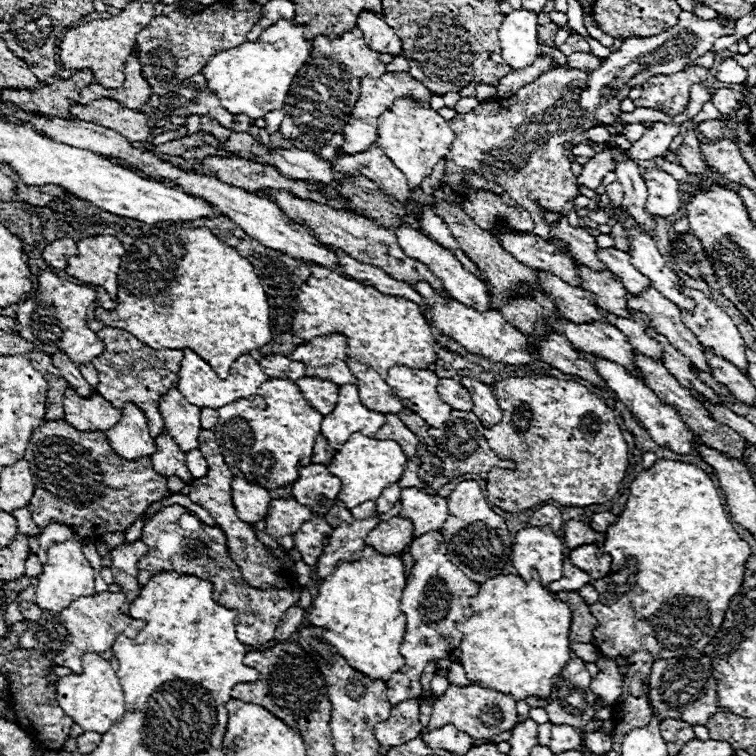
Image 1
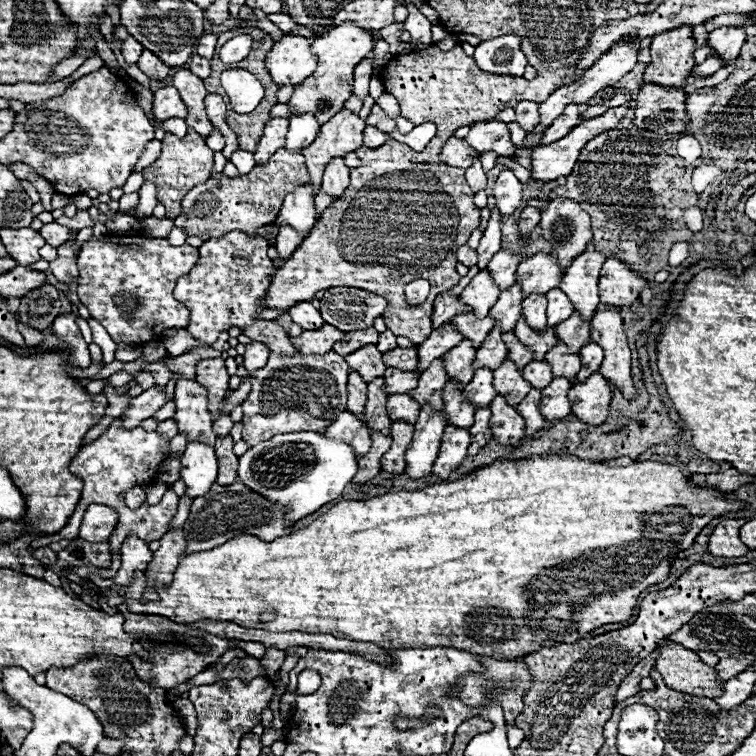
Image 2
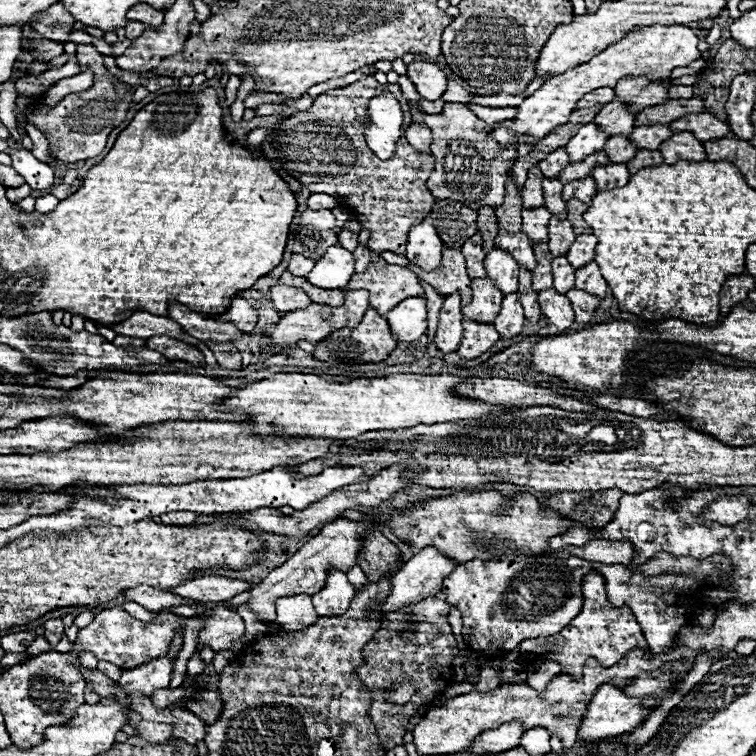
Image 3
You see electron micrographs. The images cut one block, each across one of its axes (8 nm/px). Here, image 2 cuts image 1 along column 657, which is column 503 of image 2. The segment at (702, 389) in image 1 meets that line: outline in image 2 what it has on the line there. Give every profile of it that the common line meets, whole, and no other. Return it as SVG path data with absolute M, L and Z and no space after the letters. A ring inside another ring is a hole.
M512 332L502 334L502 340L504 340L506 346L508 346L508 360L516 362L518 368L526 366L526 364L532 360L532 350L530 350L528 346L524 346L522 342L518 342Z

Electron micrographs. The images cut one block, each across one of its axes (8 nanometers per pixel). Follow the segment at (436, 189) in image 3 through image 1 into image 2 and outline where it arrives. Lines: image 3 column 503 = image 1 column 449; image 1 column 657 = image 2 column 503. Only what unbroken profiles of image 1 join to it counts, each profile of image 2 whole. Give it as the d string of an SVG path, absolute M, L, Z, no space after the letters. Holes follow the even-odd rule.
M504 34L476 46L474 60L480 70L500 76L524 76L526 56L518 48L518 36Z

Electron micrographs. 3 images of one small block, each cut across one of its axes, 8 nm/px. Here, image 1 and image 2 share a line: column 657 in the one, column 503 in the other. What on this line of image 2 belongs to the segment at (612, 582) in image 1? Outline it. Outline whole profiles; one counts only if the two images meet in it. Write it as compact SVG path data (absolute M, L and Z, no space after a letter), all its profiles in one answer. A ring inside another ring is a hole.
M532 456L528 460L504 462L496 460L488 466L476 468L466 478L456 482L442 482L426 486L424 490L414 492L390 492L384 496L376 496L370 500L344 500L332 506L326 514L322 514L312 524L298 528L296 532L288 532L272 542L264 542L262 538L244 534L230 538L226 544L216 546L208 552L184 554L178 560L172 584L168 588L156 588L160 600L144 600L144 590L148 584L148 574L134 572L134 578L128 586L114 586L102 590L108 594L110 606L128 604L128 610L134 614L158 614L166 616L174 622L198 622L198 620L220 620L220 622L236 622L244 628L262 628L270 632L308 632L308 634L332 634L340 640L358 640L372 642L378 646L394 646L394 648L436 648L450 646L458 650L468 650L480 656L492 656L500 660L512 660L524 656L528 652L540 650L544 646L552 648L556 644L574 644L582 640L588 632L598 626L624 622L630 618L640 592L648 586L658 584L668 578L668 570L672 560L680 550L686 550L694 544L694 538L700 530L716 516L736 512L742 508L742 502L724 500L718 490L702 488L692 484L676 466L660 464L654 460L632 462L628 466L606 466L594 460L580 460L576 456Z

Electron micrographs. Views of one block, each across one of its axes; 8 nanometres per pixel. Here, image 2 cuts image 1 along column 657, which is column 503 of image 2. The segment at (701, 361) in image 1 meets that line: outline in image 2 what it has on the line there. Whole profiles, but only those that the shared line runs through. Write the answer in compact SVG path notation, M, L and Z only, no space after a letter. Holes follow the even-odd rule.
M512 284L508 290L502 290L498 302L490 310L490 318L500 322L502 332L510 332L514 330L520 316L522 316L522 286Z

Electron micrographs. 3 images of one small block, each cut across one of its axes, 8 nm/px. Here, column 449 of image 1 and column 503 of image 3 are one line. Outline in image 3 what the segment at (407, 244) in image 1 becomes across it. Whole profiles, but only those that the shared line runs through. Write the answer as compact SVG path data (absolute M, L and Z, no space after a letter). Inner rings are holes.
M492 250L484 260L488 278L492 278L504 294L516 292L518 288L518 262L504 250Z

